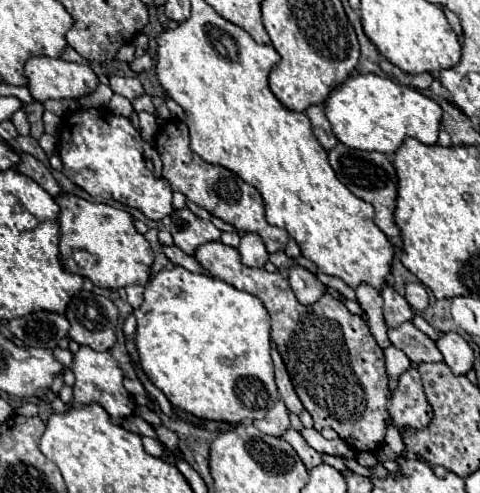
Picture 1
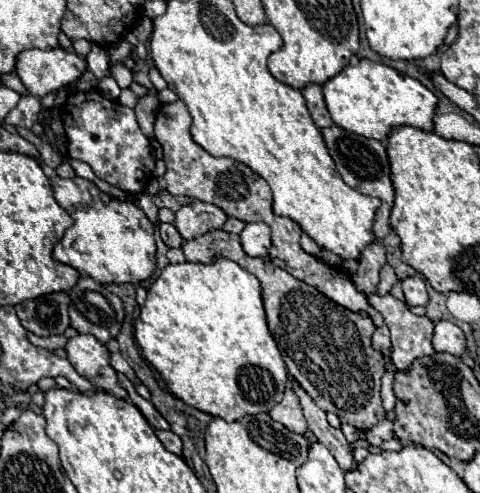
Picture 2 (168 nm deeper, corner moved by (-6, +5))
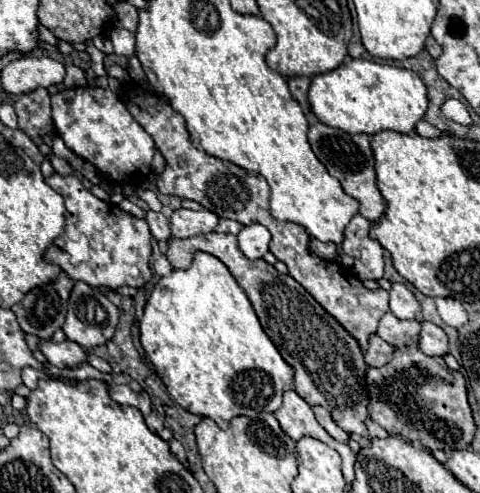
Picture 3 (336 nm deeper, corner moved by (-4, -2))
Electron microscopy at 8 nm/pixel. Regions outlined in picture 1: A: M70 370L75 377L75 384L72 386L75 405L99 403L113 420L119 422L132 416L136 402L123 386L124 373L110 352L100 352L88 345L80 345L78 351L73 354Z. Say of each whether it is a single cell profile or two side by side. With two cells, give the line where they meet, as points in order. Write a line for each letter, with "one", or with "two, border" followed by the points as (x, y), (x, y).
A: one

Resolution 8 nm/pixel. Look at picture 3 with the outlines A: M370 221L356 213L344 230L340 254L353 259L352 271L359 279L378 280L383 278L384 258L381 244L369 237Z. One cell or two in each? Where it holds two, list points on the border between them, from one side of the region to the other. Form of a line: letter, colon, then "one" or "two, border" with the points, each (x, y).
A: one

